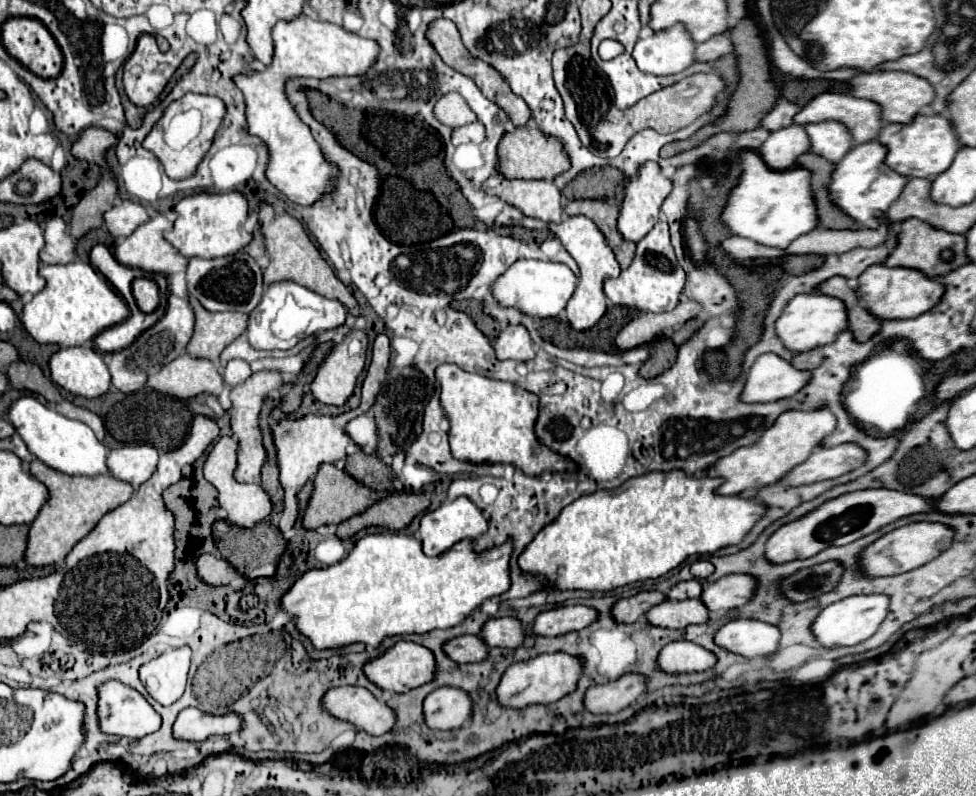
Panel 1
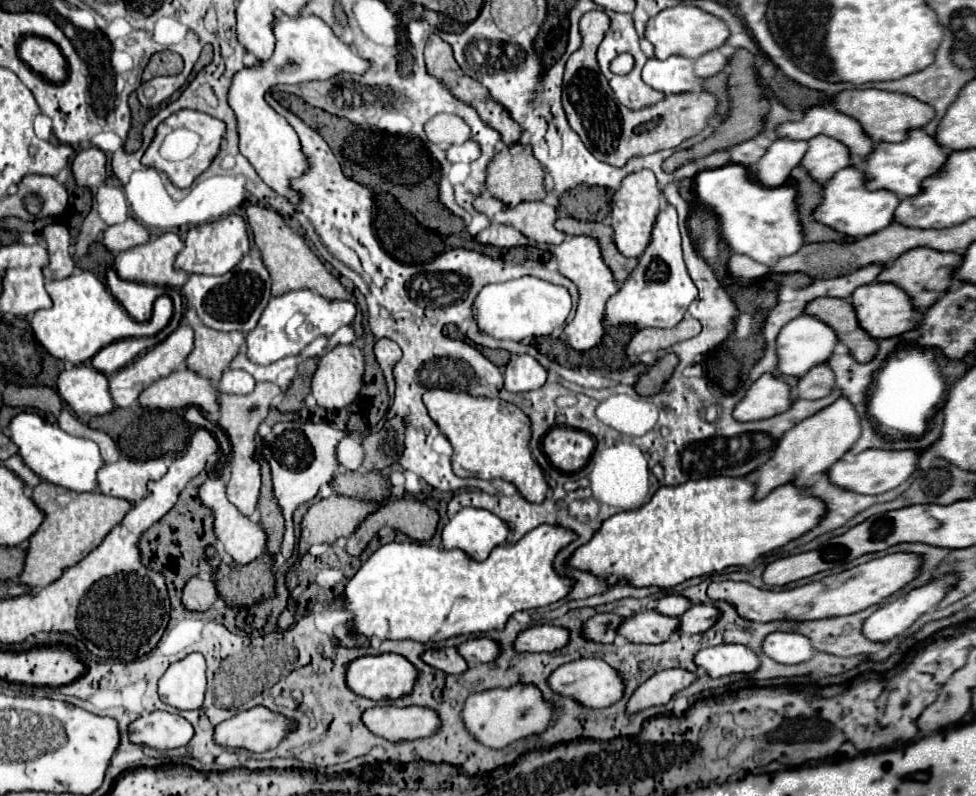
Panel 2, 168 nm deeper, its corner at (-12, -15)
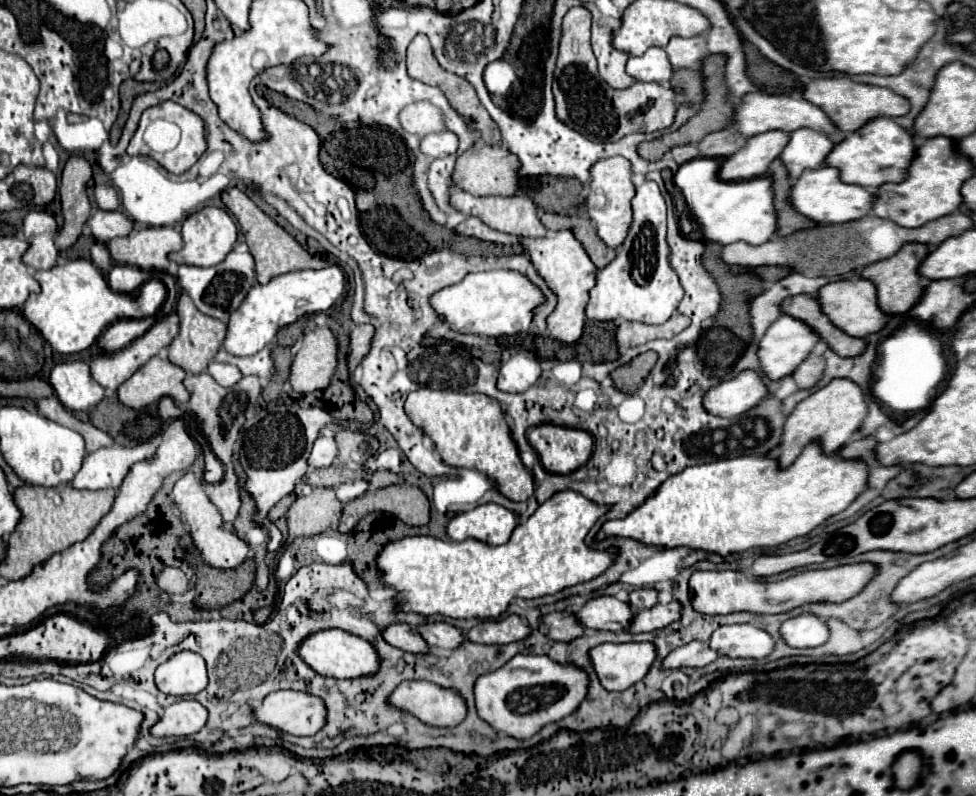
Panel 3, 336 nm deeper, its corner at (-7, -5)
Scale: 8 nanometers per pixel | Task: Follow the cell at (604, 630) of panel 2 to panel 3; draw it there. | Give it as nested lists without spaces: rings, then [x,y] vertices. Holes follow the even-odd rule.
[[[552,612],[544,614],[542,622],[548,626],[548,638],[556,642],[570,642],[584,634],[584,628],[578,626],[578,620],[570,612]]]

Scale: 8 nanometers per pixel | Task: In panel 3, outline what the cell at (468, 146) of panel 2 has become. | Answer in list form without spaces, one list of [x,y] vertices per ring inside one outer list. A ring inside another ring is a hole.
[[[448,130],[440,134],[428,134],[420,140],[420,150],[430,158],[442,158],[442,156],[454,154],[456,148],[458,148],[458,138]]]

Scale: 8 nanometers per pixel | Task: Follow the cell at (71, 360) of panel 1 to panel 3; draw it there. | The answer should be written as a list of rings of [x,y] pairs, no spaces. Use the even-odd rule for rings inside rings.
[[[82,360],[56,364],[50,372],[50,386],[72,412],[90,410],[104,398],[104,388],[90,378],[90,368]]]

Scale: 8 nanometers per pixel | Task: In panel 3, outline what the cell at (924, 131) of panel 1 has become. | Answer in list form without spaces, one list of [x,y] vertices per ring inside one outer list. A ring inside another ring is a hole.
[[[878,116],[868,120],[860,130],[850,132],[842,142],[838,142],[826,156],[824,164],[838,168],[842,182],[876,190],[882,182],[900,182],[906,176],[906,166],[910,166],[914,150],[916,146],[908,130],[900,128],[890,116]]]

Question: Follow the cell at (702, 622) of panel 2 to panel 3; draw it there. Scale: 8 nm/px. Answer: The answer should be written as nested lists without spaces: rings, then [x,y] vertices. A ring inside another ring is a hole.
[[[670,602],[670,604],[656,604],[654,608],[648,610],[640,610],[634,614],[628,632],[638,634],[638,632],[652,632],[652,630],[660,630],[662,626],[668,626],[670,622],[674,622],[674,618],[678,618],[680,614],[680,604],[678,602]]]

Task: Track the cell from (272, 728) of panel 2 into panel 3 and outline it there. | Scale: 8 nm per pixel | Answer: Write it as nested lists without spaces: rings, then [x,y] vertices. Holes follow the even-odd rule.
[[[278,690],[264,698],[260,706],[254,706],[254,714],[260,722],[278,728],[294,736],[314,736],[326,726],[326,704],[322,698],[296,692]]]

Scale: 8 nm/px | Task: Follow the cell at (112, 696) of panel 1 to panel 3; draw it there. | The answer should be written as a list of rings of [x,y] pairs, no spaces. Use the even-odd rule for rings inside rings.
[[[180,700],[168,706],[162,720],[152,728],[154,736],[190,736],[206,726],[208,710],[196,700]]]

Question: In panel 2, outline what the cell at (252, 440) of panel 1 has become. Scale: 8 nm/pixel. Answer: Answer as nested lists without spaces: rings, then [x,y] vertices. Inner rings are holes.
[[[259,382],[251,394],[237,396],[237,394],[219,394],[219,404],[221,404],[221,420],[219,426],[229,434],[231,446],[233,446],[233,472],[227,482],[227,496],[229,500],[245,514],[253,516],[259,504],[259,494],[261,494],[261,466],[255,460],[257,446],[255,446],[255,436],[259,424],[265,420],[271,402],[281,394],[281,388],[273,382]]]

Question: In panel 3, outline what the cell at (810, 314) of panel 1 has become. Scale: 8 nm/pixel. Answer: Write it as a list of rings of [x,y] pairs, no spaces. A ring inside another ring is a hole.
[[[782,314],[764,334],[758,344],[758,362],[770,380],[790,376],[800,362],[812,352],[818,338],[796,318]]]

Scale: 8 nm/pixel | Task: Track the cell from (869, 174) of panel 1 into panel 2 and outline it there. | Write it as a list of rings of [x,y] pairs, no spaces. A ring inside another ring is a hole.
[[[847,166],[839,170],[823,190],[823,202],[821,206],[813,212],[815,220],[843,232],[847,236],[869,236],[879,230],[883,230],[887,224],[893,222],[895,218],[895,208],[899,206],[899,196],[889,190],[867,190],[867,176],[863,170],[855,166]]]

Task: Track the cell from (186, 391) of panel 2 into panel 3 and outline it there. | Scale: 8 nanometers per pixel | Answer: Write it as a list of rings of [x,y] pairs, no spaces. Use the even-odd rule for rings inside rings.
[[[154,356],[118,386],[116,396],[128,408],[144,408],[162,396],[168,396],[178,408],[188,410],[190,392],[182,386],[182,378],[186,378],[182,368],[174,366],[164,356]]]

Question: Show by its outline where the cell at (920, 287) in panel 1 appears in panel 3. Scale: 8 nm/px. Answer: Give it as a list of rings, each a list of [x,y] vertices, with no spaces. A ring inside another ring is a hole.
[[[838,280],[838,282],[830,282],[826,286],[822,286],[818,290],[816,300],[820,302],[822,312],[830,318],[830,322],[840,328],[842,332],[846,332],[848,336],[856,336],[856,338],[866,338],[868,334],[880,332],[886,326],[888,316],[882,314],[876,306],[876,294],[874,294],[874,284],[866,282],[866,280],[856,280],[856,282],[848,282],[848,280]]]

